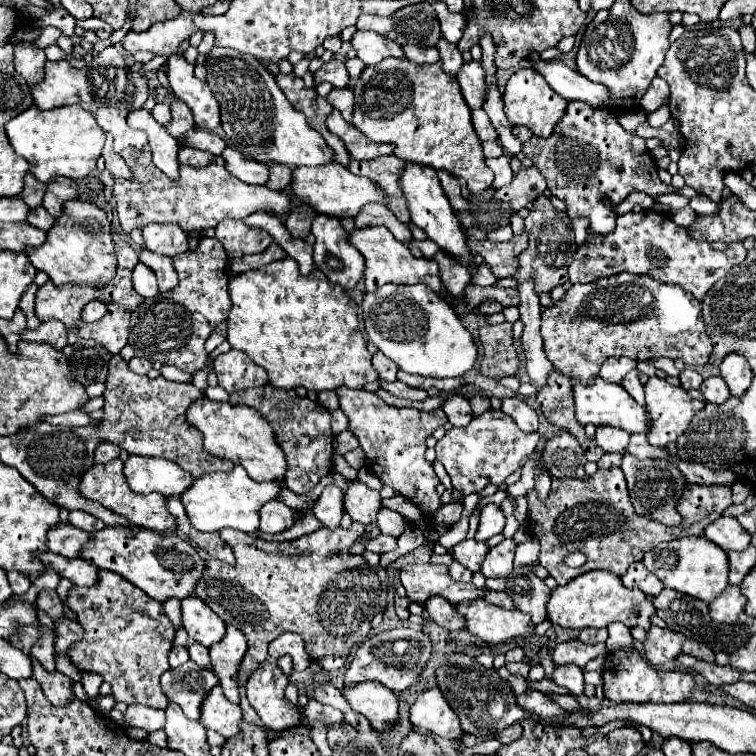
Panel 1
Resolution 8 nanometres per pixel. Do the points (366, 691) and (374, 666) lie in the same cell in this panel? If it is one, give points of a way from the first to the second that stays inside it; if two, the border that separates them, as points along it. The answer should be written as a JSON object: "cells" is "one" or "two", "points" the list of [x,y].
{"cells":"two","points":[[345,685],[361,683],[367,680],[377,680],[377,682],[381,682],[389,690],[399,694]]}

